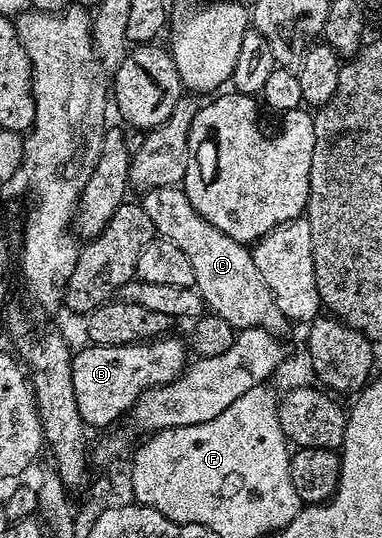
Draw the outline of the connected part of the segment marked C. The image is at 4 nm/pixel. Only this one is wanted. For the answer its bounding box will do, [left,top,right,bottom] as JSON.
[139,185,278,331]

